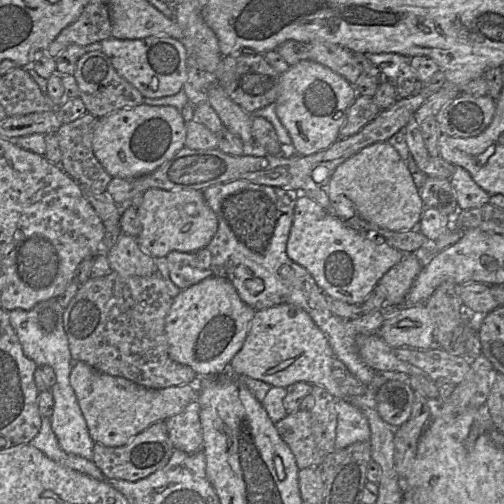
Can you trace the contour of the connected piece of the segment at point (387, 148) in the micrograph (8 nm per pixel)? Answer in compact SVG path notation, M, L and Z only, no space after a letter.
M385 142L369 145L341 163L332 174L326 191L333 209L352 206L366 221L391 231L417 230L424 210L407 164L397 151Z

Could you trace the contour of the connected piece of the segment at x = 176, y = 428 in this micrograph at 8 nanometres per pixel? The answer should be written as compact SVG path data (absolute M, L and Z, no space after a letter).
M197 397L181 413L167 418L165 424L174 449L186 453L203 451L203 433Z

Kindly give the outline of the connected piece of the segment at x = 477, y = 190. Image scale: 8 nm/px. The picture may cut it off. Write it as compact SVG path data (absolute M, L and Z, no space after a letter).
M454 167L450 184L455 193L458 210L476 208L489 203L490 195L479 187L469 172L462 167Z

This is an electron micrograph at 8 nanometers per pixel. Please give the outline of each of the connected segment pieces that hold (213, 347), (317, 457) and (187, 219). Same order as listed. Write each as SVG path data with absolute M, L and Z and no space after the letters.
M208 277L181 290L165 319L169 356L192 368L198 376L220 376L243 346L255 310L246 305L226 278Z
M299 409L274 424L283 441L295 456L300 469L320 467L325 456L315 441L310 412Z
M146 190L136 208L141 232L136 237L148 255L166 257L171 251L193 252L205 247L218 229L216 214L207 204L201 190Z

